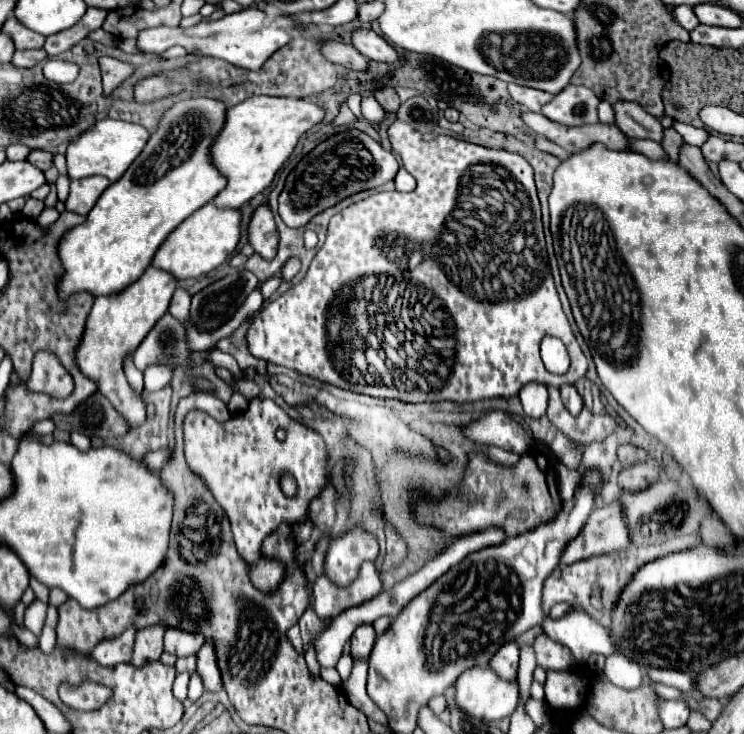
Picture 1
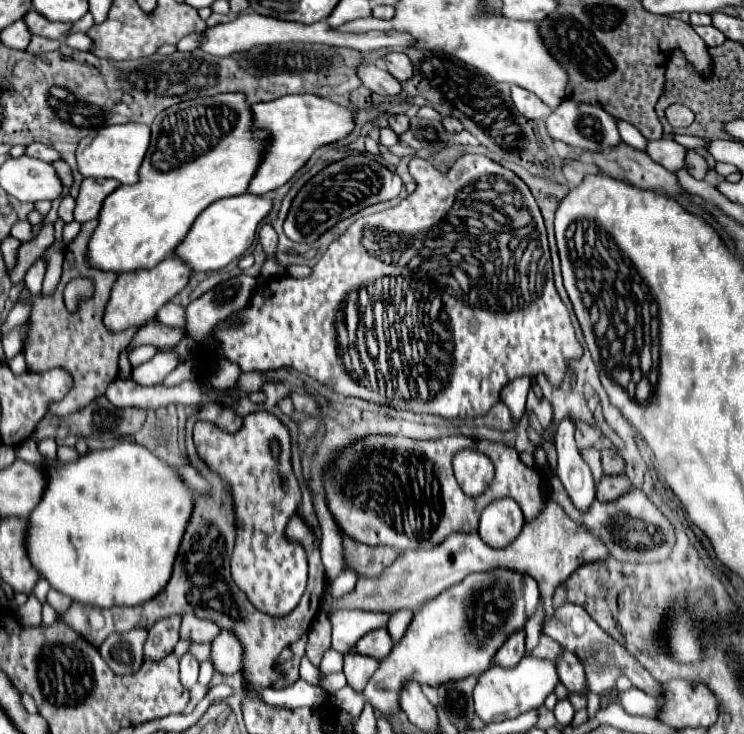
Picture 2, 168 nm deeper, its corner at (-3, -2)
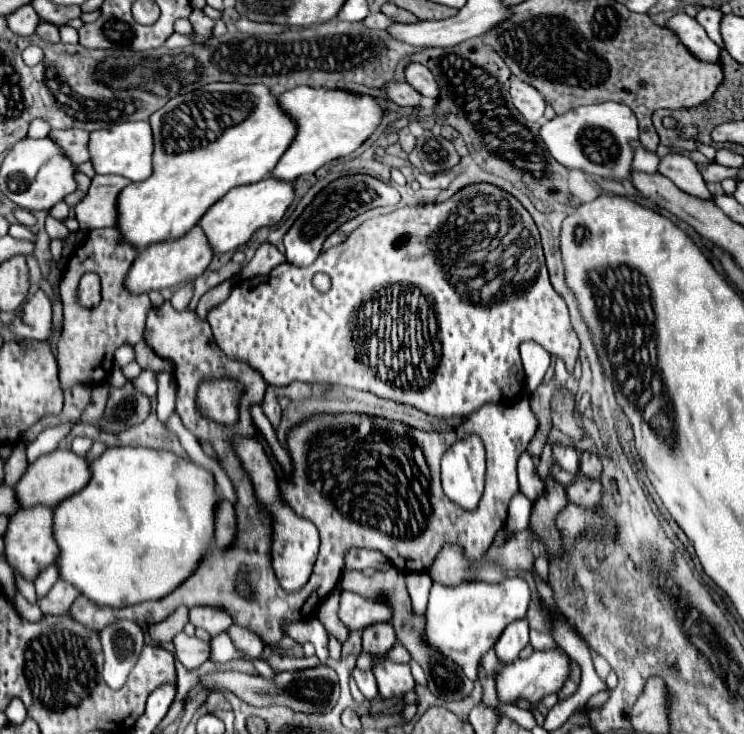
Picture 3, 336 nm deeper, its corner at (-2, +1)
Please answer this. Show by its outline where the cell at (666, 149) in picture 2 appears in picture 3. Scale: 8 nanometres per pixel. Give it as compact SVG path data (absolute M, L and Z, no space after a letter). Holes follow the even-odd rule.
M670 153L664 159L660 159L660 169L658 171L664 177L668 177L672 183L676 183L676 187L680 187L680 191L684 191L684 193L694 195L694 197L704 199L704 201L714 199L692 159L684 157L684 155L678 155L678 153Z

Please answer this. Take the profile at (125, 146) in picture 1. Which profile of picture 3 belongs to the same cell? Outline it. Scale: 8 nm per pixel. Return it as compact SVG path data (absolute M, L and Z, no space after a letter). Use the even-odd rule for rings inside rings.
M124 121L116 123L110 129L100 129L90 133L90 155L96 173L116 173L128 177L130 181L144 181L152 175L152 129L148 121Z

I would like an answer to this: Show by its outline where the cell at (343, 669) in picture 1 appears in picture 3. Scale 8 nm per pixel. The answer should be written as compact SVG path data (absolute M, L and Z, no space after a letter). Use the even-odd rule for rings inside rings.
M306 619L306 621L292 621L284 623L282 633L298 643L312 643L316 647L316 655L322 663L328 659L328 633L324 625L318 619Z

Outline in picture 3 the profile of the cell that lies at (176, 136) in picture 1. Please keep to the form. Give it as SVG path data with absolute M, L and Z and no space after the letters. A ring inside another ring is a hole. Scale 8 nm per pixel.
M208 83L198 91L178 95L150 117L150 125L154 131L154 173L146 181L128 185L118 199L118 229L138 249L188 233L232 187L268 177L298 131L294 119L280 107L278 97L266 85L244 83Z

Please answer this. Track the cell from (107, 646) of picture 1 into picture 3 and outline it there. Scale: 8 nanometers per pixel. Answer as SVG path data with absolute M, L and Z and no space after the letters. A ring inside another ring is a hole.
M118 621L100 631L104 647L104 683L110 689L120 689L130 673L130 667L140 657L144 647L144 631L132 621Z

